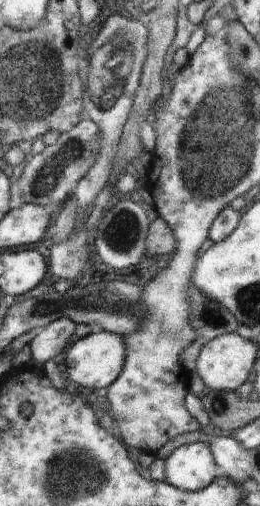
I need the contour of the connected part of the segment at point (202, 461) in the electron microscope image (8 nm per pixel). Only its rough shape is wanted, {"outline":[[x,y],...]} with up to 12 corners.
{"outline":[[210,446],[175,449],[165,482],[203,490],[217,478]]}

